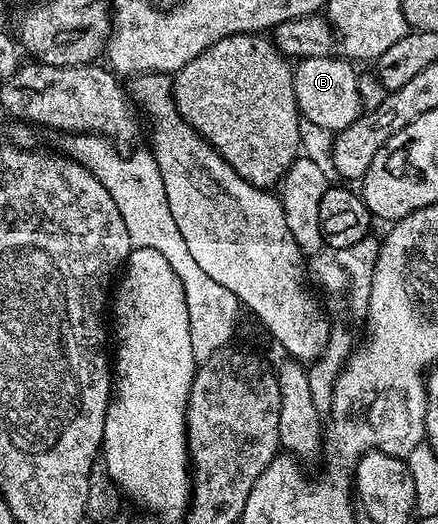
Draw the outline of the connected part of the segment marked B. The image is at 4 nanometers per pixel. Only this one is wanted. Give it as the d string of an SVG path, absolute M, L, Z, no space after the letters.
M338 55L304 57L293 66L294 95L298 112L316 126L337 131L348 127L363 112L358 90L359 70L349 60Z

